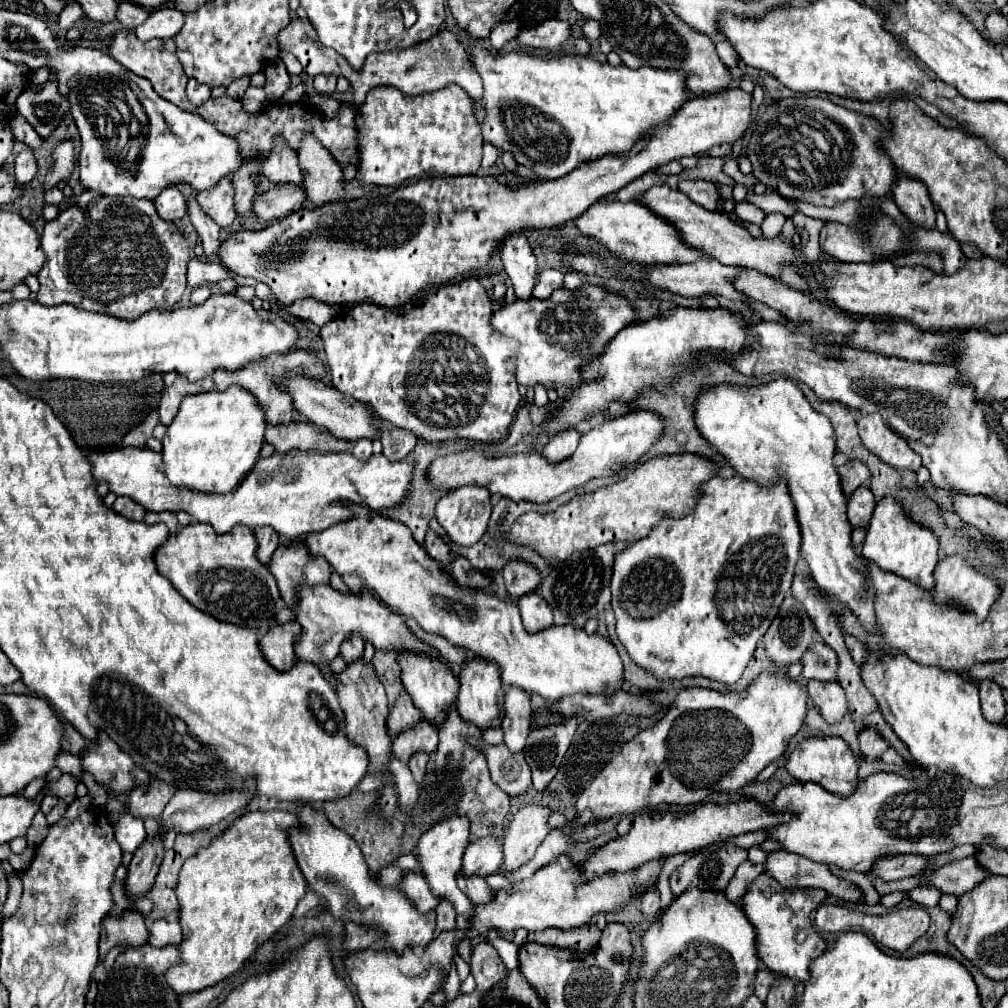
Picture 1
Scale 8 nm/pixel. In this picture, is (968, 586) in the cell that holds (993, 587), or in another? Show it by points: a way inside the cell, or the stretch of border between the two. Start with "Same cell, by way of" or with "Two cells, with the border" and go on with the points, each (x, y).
Same cell, by way of (980, 584)

